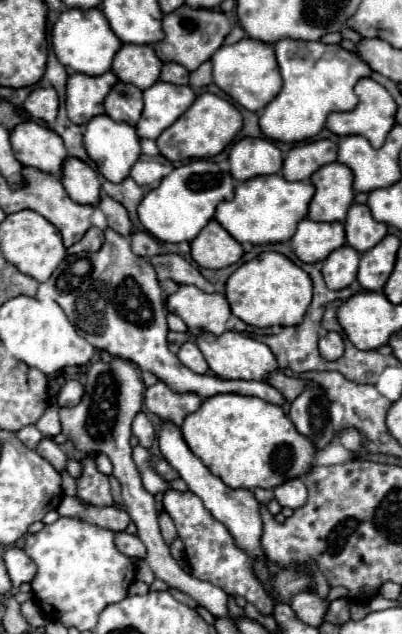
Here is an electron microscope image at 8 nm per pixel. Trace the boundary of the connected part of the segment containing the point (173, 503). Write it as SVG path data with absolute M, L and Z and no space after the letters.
M166 491L166 495L162 497L162 507L164 511L172 517L172 521L176 523L178 529L178 537L182 539L184 547L186 547L186 561L192 569L192 575L196 579L208 581L220 589L224 589L228 595L240 595L244 597L248 603L256 605L256 609L264 615L270 615L270 597L266 595L266 591L262 591L262 585L254 579L252 567L250 567L250 557L238 549L230 537L230 533L226 531L226 527L222 523L218 523L202 505L202 501L186 491Z

